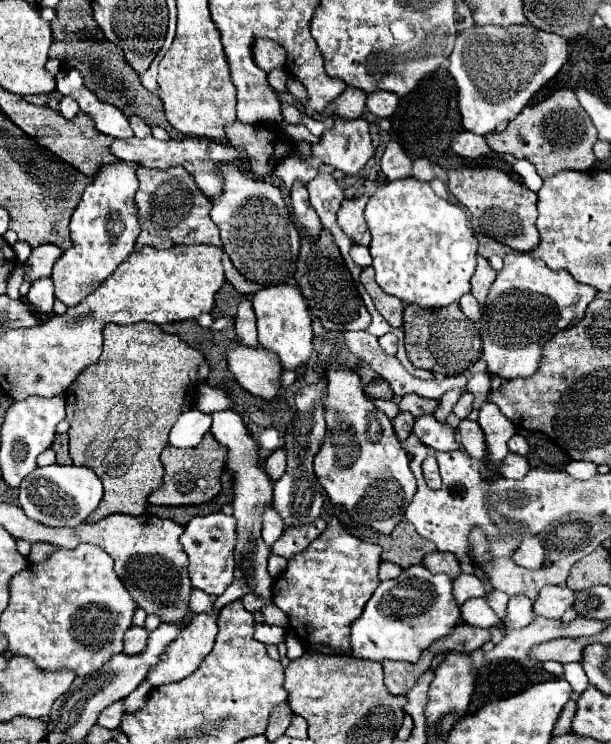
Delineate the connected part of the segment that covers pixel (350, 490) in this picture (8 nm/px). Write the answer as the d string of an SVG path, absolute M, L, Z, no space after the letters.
M328 370L326 438L314 458L314 472L330 496L332 504L342 504L348 514L380 534L390 534L404 518L412 496L416 496L416 478L408 466L408 454L400 446L392 422L364 394L358 374L350 370Z

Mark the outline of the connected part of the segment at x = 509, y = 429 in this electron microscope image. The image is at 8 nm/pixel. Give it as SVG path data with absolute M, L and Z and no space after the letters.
M486 402L480 408L480 418L478 418L480 428L484 430L486 444L488 444L488 472L490 476L496 474L496 466L502 462L502 458L508 454L508 440L516 434L514 424L500 412L496 404Z

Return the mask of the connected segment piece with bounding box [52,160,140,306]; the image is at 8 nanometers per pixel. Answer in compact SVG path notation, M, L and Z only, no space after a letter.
M124 160L106 164L86 186L70 222L72 248L56 260L52 272L56 298L66 306L76 306L78 302L82 302L132 254L136 238L140 234L140 220L134 202L134 194L138 190L138 168L138 162Z

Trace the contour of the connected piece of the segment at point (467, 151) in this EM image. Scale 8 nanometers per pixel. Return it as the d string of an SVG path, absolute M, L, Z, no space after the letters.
M462 132L452 140L452 150L464 158L480 158L480 156L486 156L486 152L490 148L488 148L484 136L476 136L472 132Z

